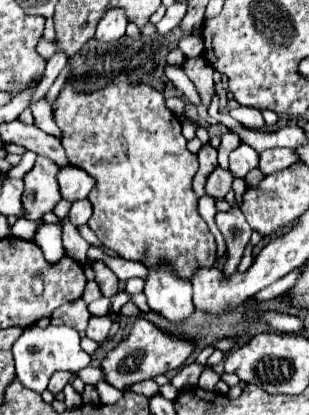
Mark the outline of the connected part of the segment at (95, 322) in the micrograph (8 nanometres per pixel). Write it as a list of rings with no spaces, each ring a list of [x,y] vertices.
[[[93,316],[89,320],[89,326],[87,326],[87,338],[91,338],[93,342],[97,342],[99,346],[103,346],[109,338],[109,330],[111,330],[111,318],[109,316]]]

